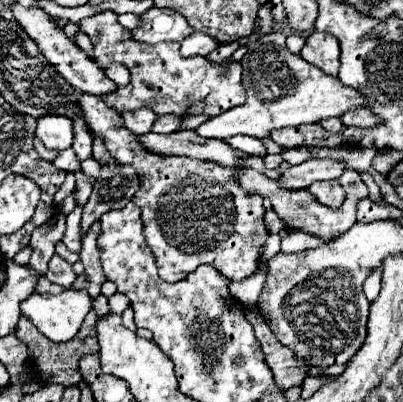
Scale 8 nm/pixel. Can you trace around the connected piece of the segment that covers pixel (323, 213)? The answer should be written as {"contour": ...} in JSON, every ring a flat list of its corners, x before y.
{"contour":[[245,169,245,171,239,173,239,183,243,183,243,187,247,187,247,191,255,191,261,197,271,199,271,205,273,205,275,213,279,215,279,219,283,221,285,227,289,227,293,231,303,231,303,233,315,235,315,237,319,237,323,241,333,241,333,239,341,237,345,231,349,231,355,225,357,201,367,195,367,186,359,179,357,171,345,171,339,181,343,185,343,189,347,191,347,201,345,201,345,205,339,211,331,211,329,207,319,207,317,201,311,201,311,197,307,195,307,191,285,189,277,181,265,177,263,173,259,173,255,169]]}

